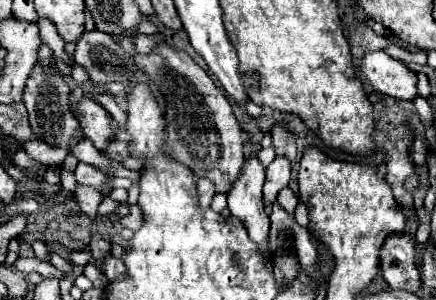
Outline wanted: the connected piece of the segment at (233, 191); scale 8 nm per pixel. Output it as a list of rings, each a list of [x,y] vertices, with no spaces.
[[[252,152],[244,158],[242,172],[232,182],[232,188],[228,190],[228,208],[230,214],[244,222],[248,228],[248,234],[252,240],[260,244],[260,250],[264,254],[272,254],[266,246],[266,236],[270,230],[270,218],[264,212],[262,202],[262,186],[266,180],[266,168],[260,162],[258,154]]]

